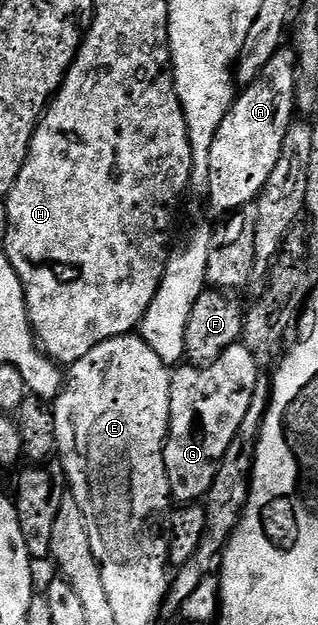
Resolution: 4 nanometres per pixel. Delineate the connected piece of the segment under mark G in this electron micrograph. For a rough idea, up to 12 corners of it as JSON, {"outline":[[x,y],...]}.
{"outline":[[248,346],[172,370],[172,498],[207,499],[256,391]]}

